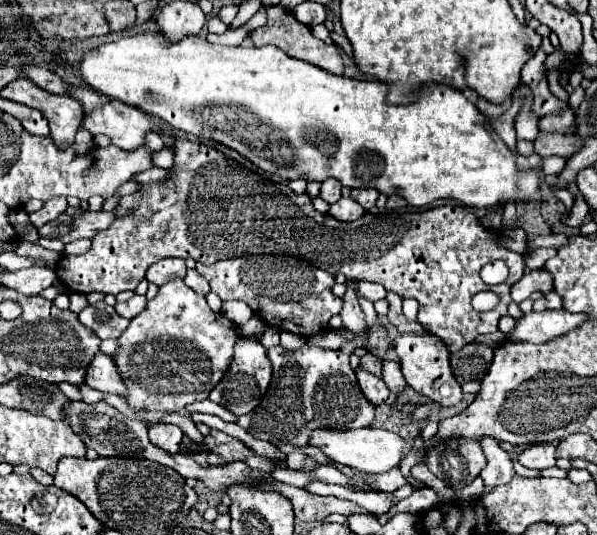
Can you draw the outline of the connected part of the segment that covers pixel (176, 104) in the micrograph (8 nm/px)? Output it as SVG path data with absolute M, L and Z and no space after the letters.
M144 31L90 49L80 61L82 79L108 99L140 107L176 129L238 151L256 167L282 181L298 177L324 181L326 177L336 177L350 189L372 187L384 195L398 193L414 207L424 207L438 199L456 199L466 207L496 209L502 201L526 203L534 201L540 193L540 169L518 169L516 153L486 125L476 105L454 87L424 85L416 91L412 103L390 105L386 103L388 83L334 75L312 63L288 57L274 45L222 47L208 43L200 35L168 41L160 31Z

